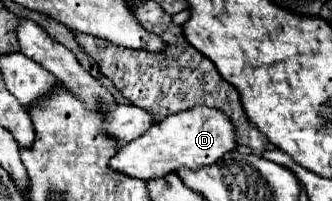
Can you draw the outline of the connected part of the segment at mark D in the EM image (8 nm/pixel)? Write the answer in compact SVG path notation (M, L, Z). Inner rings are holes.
M193 107L175 113L171 117L165 117L163 121L157 121L139 139L123 145L109 161L109 165L129 177L153 179L153 177L165 177L167 173L175 171L179 165L197 169L201 165L215 163L235 147L237 147L235 125L233 121L229 121L229 117L223 111L209 107Z

